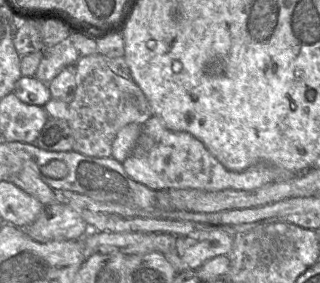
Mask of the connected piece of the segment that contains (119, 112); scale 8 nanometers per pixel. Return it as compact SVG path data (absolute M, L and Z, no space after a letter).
M100 53L79 59L76 64L76 91L69 103L70 117L68 123L74 137L73 150L91 157L111 157L112 143L119 130L130 123L144 124L153 115L147 98L134 81L123 56L110 58Z

